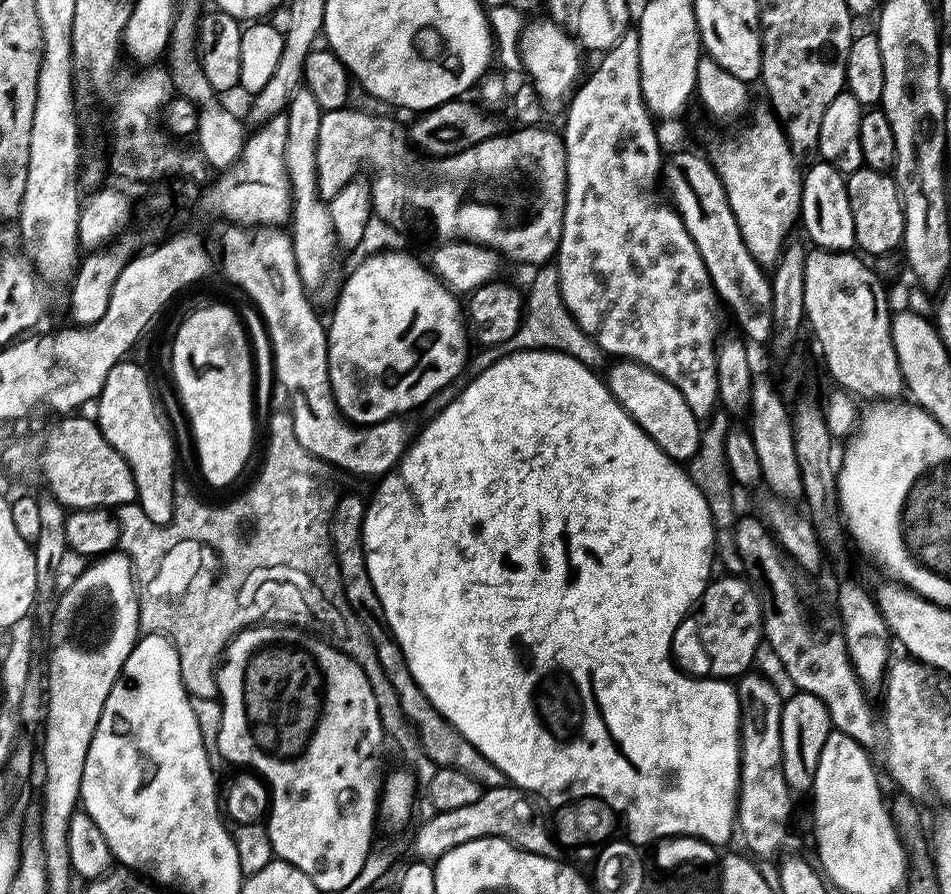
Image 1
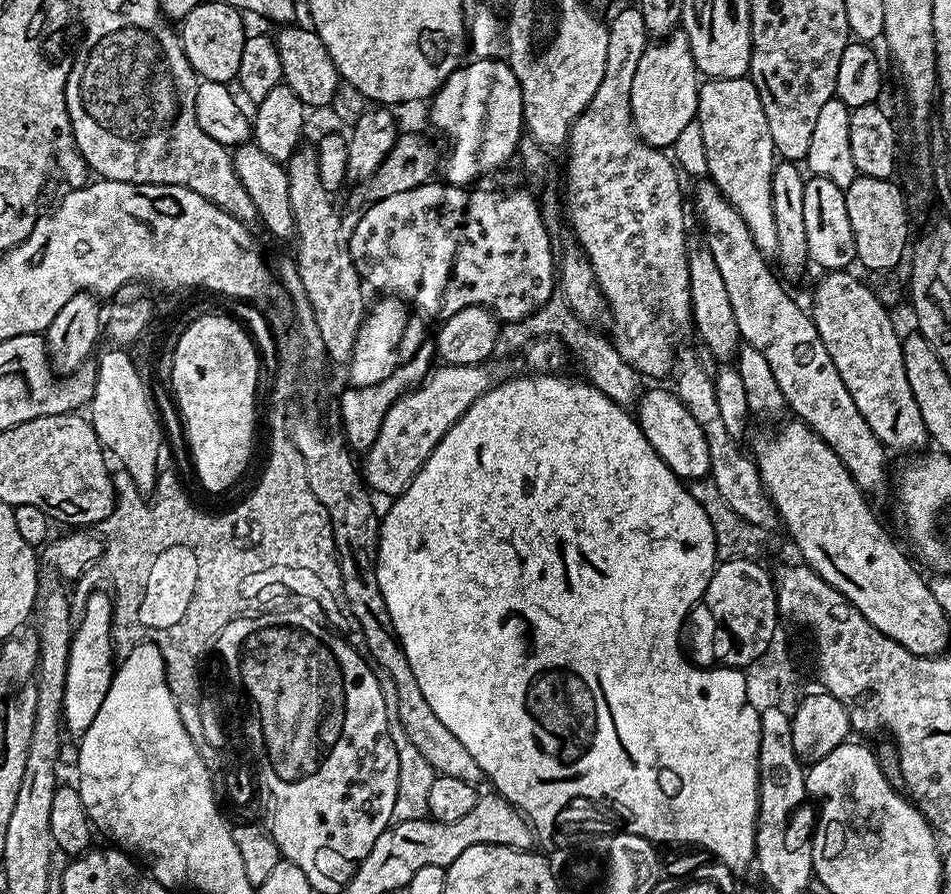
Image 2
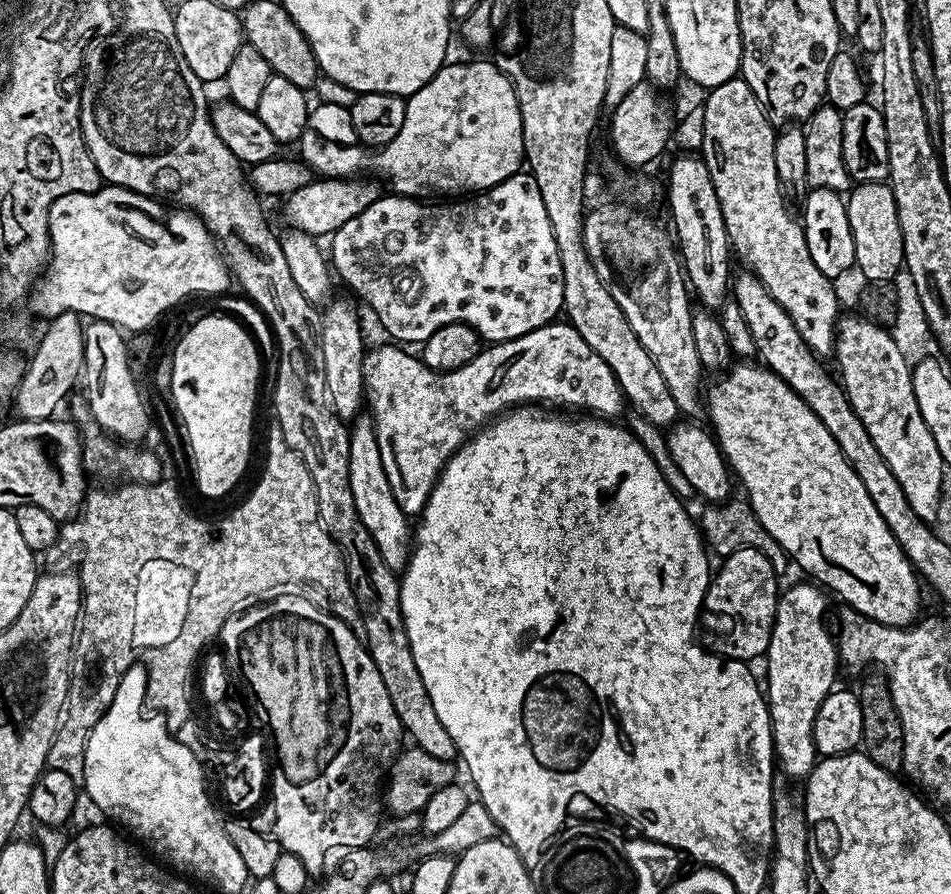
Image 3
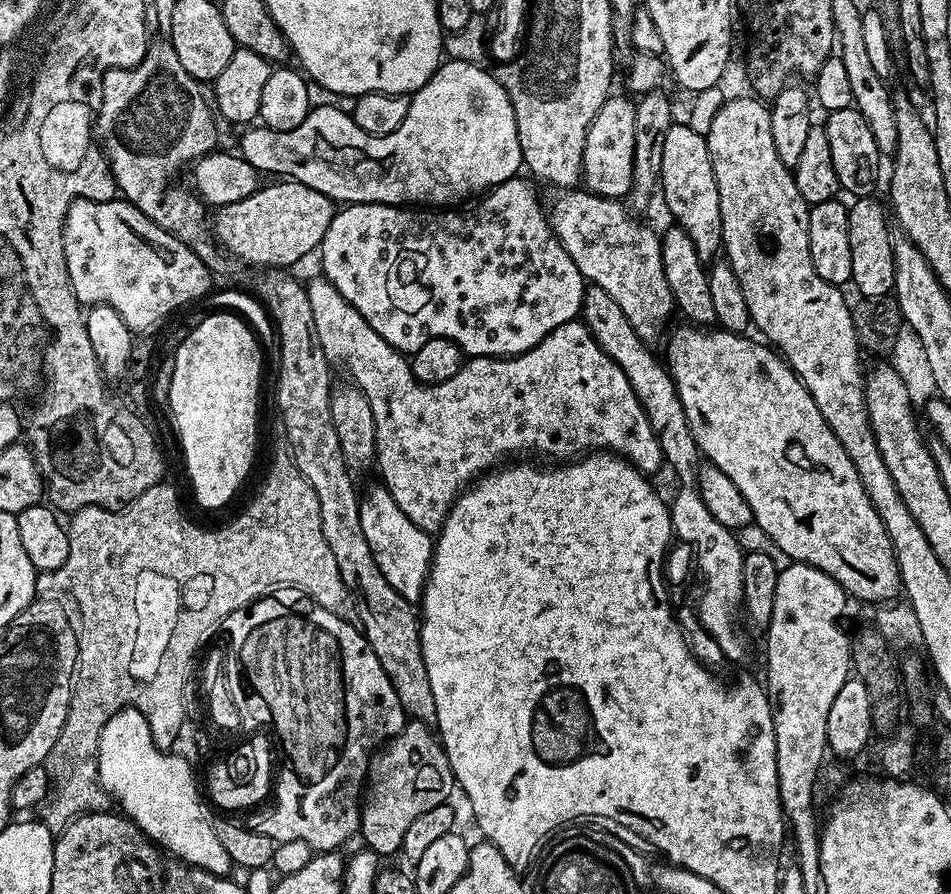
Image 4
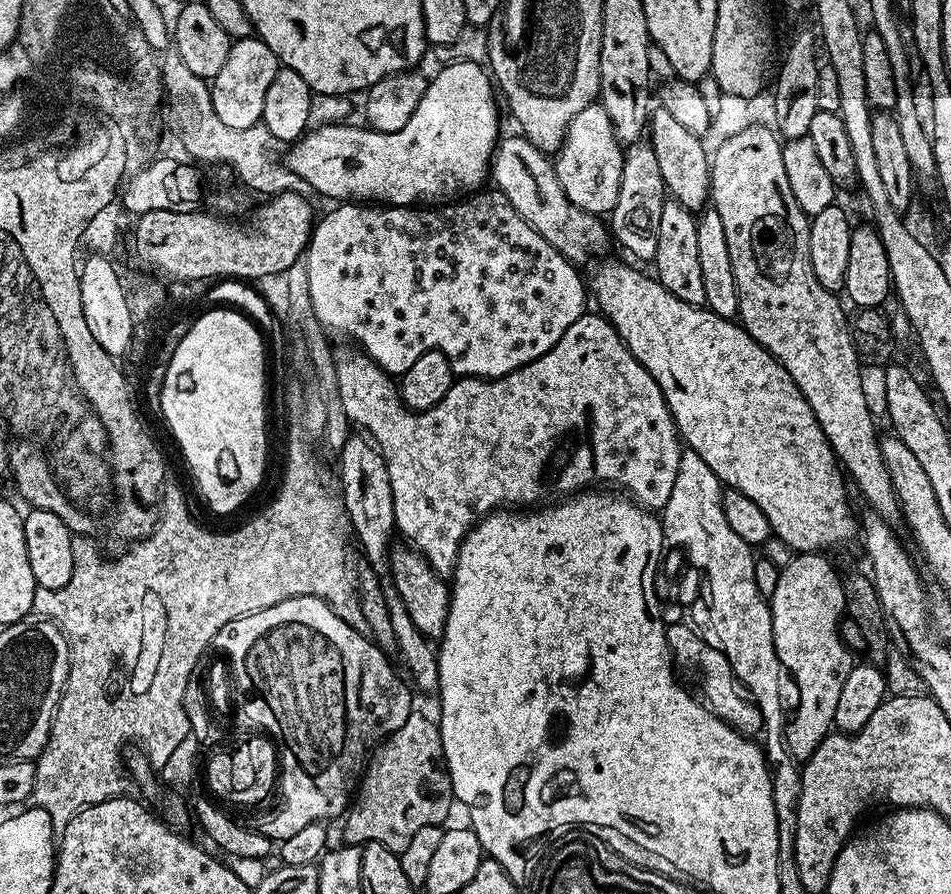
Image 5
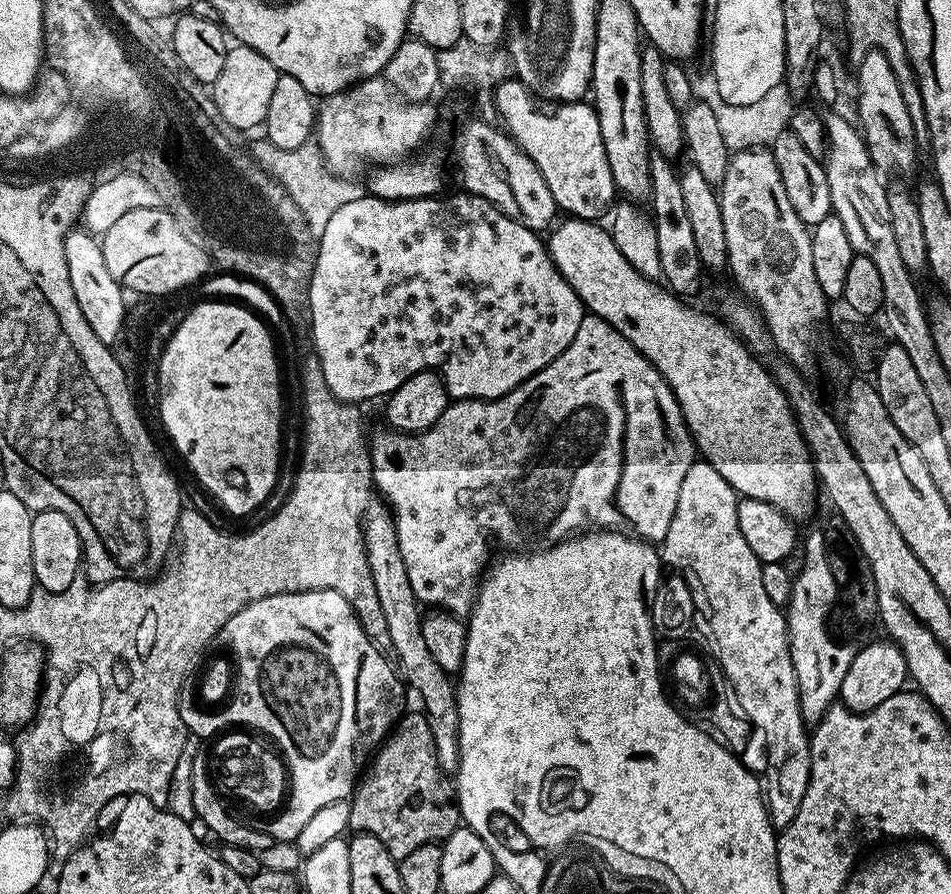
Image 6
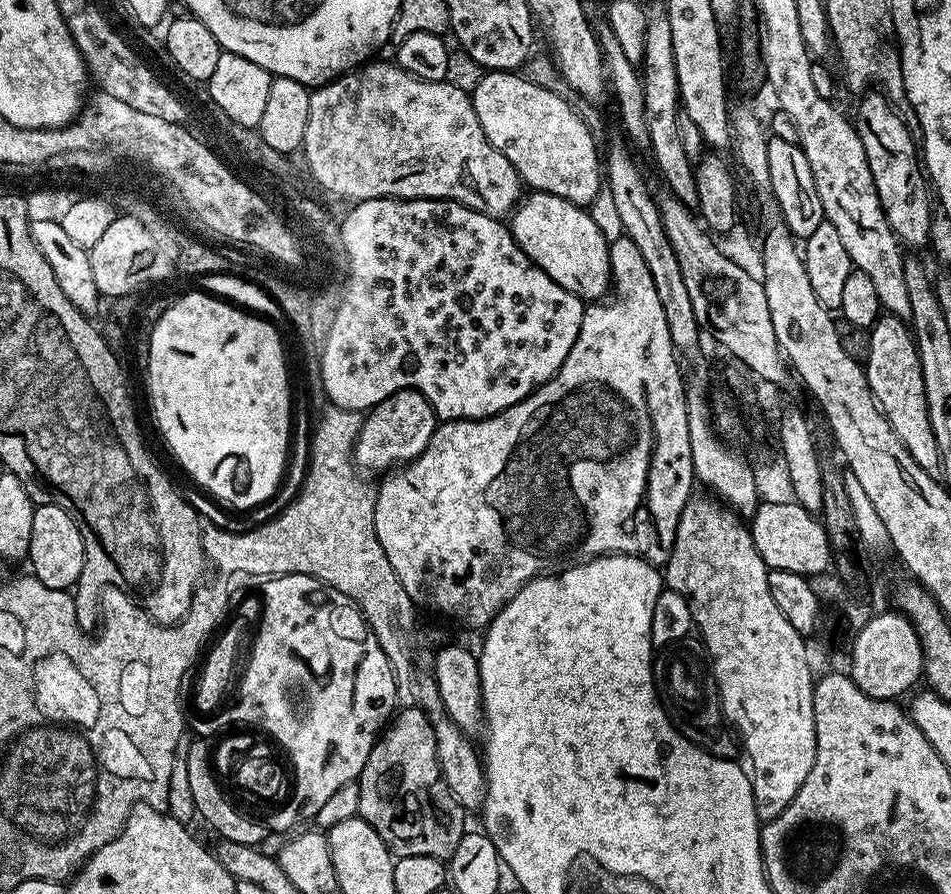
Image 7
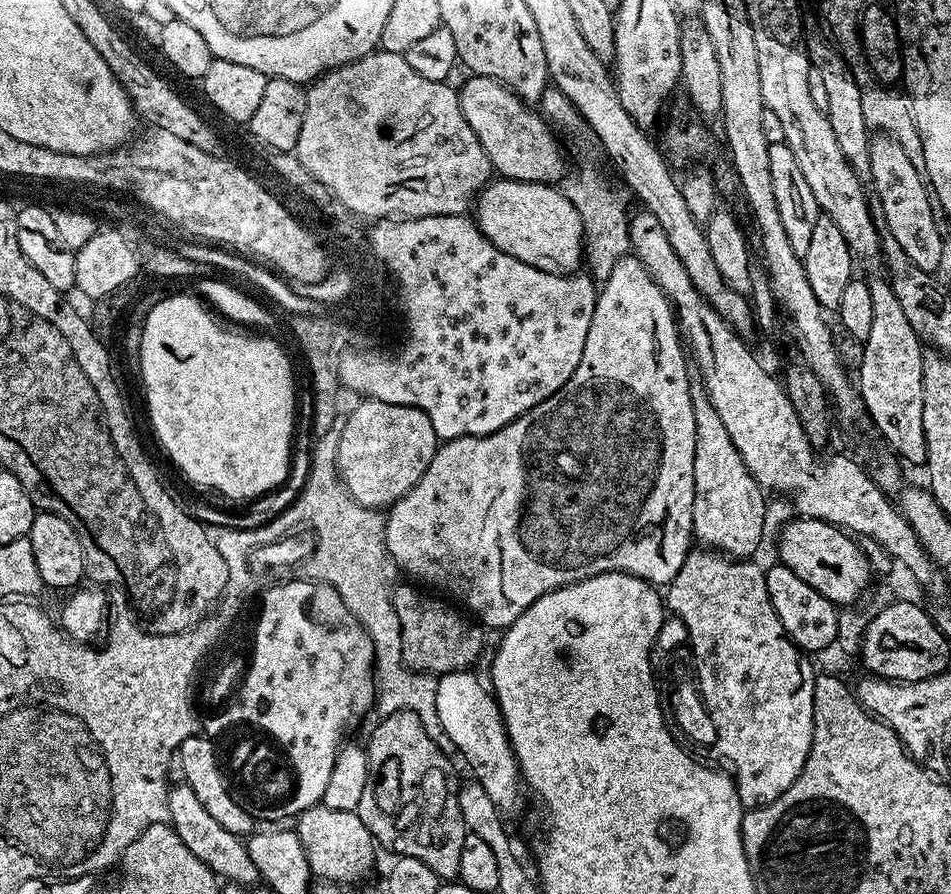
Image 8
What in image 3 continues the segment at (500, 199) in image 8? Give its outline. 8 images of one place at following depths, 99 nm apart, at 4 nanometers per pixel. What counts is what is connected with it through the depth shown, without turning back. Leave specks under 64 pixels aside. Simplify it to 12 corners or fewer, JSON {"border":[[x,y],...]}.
{"border":[[763,363],[706,392],[746,503],[851,611],[921,577],[818,414]]}

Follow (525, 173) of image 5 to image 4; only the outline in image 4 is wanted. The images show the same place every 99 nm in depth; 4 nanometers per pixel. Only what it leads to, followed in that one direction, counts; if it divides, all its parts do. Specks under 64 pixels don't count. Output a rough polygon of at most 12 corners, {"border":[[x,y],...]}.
{"border":[[563,189],[549,224],[647,344],[675,311],[658,232]]}

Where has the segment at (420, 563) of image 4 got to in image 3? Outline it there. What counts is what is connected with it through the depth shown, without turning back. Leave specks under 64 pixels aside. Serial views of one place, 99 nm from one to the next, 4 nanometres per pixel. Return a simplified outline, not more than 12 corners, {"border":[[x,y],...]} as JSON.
{"border":[[371,415],[351,421],[354,510],[382,562],[403,569],[410,520],[382,466]]}

